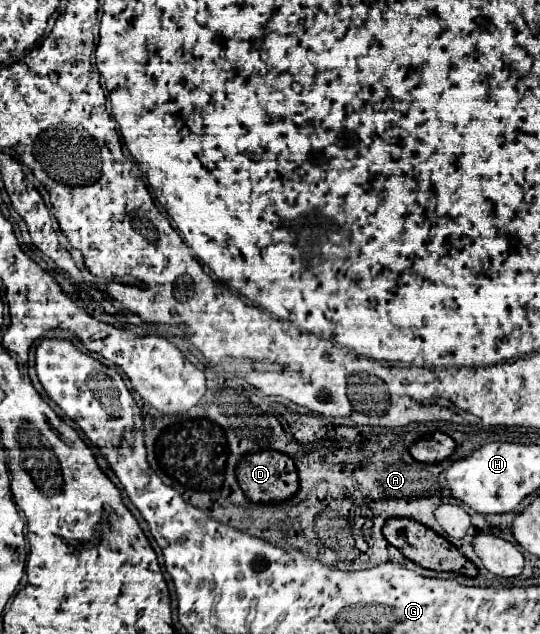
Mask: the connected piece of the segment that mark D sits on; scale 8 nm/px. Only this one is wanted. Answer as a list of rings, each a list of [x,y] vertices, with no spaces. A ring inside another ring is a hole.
[[[264,450],[264,452],[244,456],[242,462],[238,464],[236,472],[238,472],[238,484],[240,484],[242,492],[252,502],[262,502],[262,504],[264,502],[284,502],[284,500],[292,498],[296,494],[296,490],[300,488],[294,462],[286,454],[280,454],[274,450]]]

